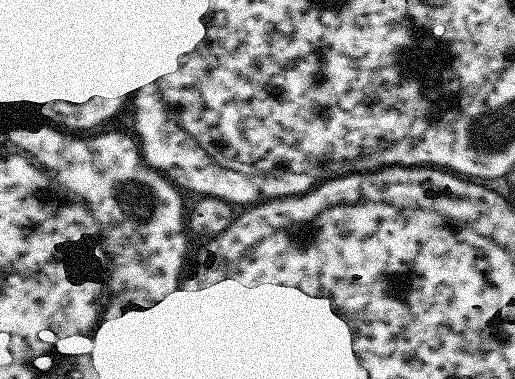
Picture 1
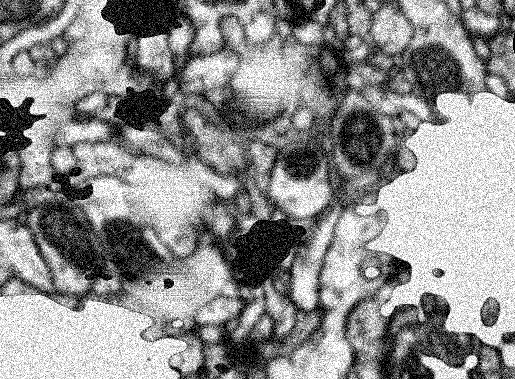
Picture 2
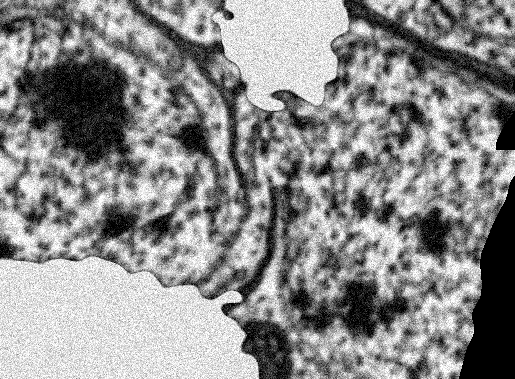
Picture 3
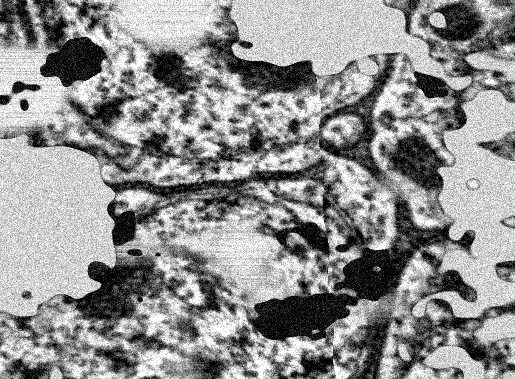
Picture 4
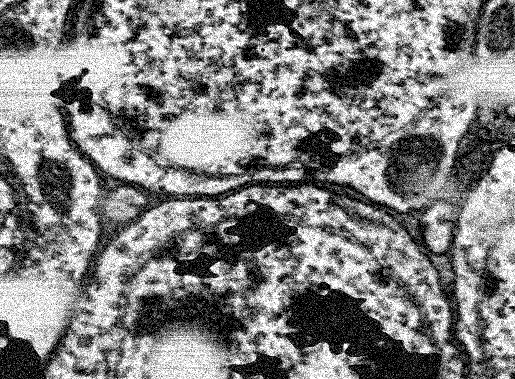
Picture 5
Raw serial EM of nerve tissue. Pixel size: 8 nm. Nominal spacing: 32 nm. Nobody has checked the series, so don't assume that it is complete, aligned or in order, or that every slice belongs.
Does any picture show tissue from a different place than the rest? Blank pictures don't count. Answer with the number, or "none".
2

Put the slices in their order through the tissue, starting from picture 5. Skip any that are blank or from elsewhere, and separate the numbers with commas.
5, 3, 1, 4

